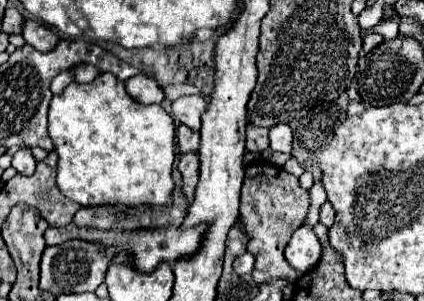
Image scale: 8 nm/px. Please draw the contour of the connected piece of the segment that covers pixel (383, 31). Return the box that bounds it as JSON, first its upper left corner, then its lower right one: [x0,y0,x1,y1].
[365,16,400,40]

